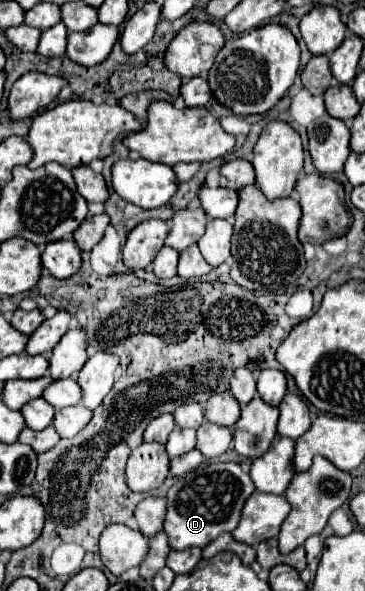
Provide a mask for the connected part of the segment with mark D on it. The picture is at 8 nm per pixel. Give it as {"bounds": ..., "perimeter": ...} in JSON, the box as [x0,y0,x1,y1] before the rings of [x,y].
{"bounds":[165,462,255,550],"perimeter":[[[203,462],[197,470],[181,476],[167,492],[167,518],[165,518],[165,532],[169,536],[169,546],[173,550],[185,550],[189,546],[205,548],[211,540],[215,540],[221,532],[231,532],[241,518],[241,508],[245,500],[253,494],[255,484],[251,482],[249,474],[237,462]]]}

